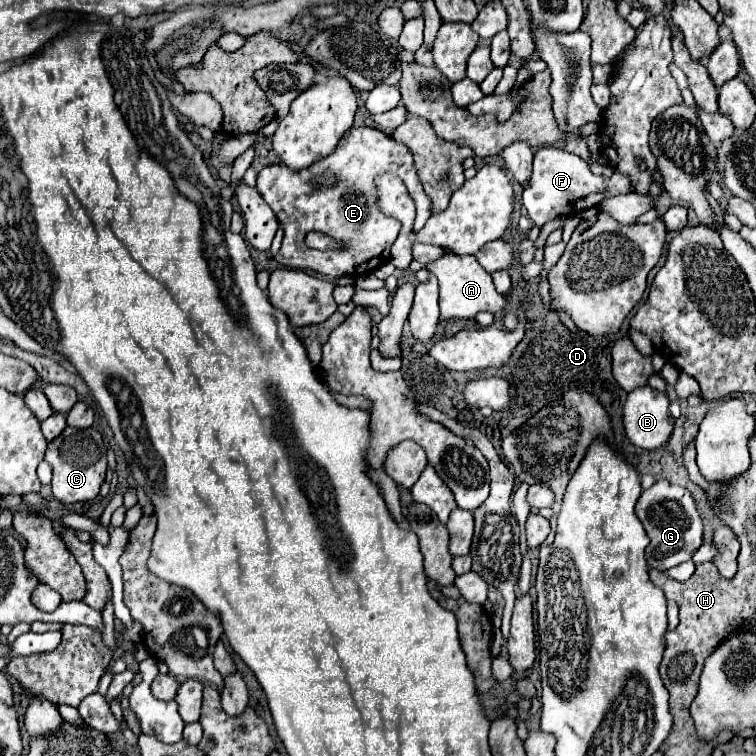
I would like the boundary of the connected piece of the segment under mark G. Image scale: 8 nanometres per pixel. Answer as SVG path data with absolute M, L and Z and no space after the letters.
M656 481L638 499L636 515L644 523L644 529L646 529L648 537L650 537L650 545L646 547L646 561L648 561L650 569L662 569L662 571L666 571L670 567L676 567L676 565L688 561L698 551L698 547L702 545L702 519L700 519L700 515L696 511L696 505L694 505L694 499L692 499L690 491L686 491L680 485L672 485L668 481Z

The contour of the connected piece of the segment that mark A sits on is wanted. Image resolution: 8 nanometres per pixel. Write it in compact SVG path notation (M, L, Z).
M444 253L440 259L426 263L426 269L436 275L440 283L440 318L439 324L445 325L448 319L474 319L478 311L490 311L498 313L506 307L506 297L502 297L492 283L492 277L488 271L482 269L482 265L472 255L454 255Z

